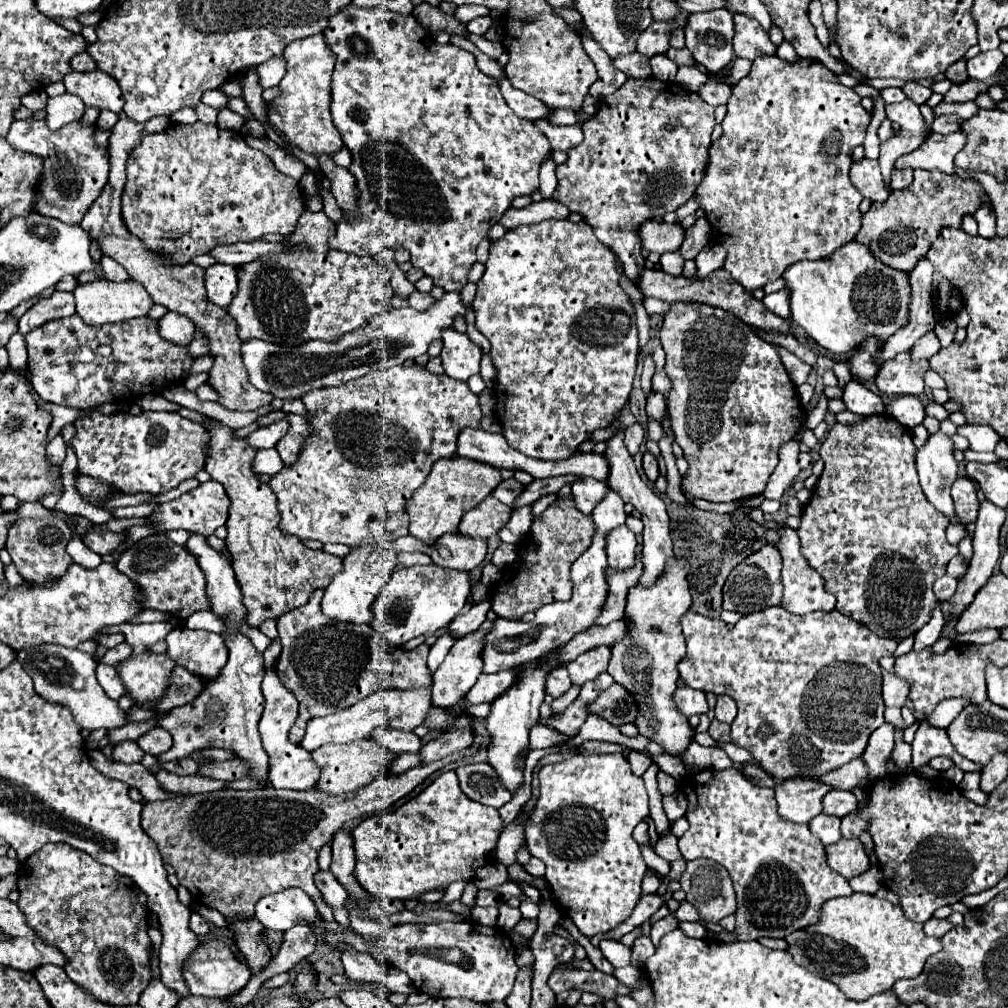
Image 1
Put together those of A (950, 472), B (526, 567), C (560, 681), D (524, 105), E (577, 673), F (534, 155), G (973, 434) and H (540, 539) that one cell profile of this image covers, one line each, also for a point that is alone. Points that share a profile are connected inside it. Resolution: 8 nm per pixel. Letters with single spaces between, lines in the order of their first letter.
A
B H
C
D
E
F
G

